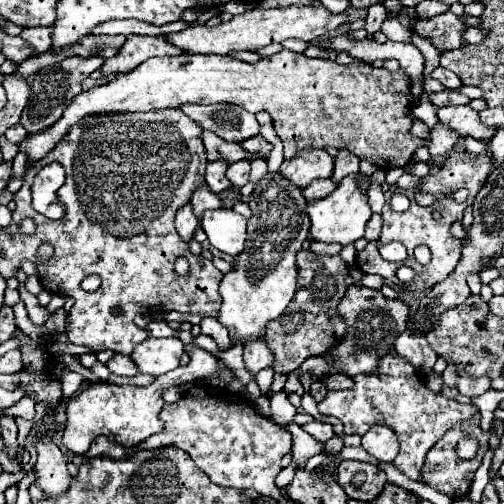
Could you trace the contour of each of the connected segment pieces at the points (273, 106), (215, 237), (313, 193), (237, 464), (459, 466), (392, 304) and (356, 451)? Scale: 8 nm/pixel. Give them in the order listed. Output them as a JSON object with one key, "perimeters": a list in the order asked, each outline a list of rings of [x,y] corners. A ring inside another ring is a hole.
{"perimeters":[[[[282,49],[254,65],[230,55],[188,53],[176,57],[152,57],[140,63],[134,71],[76,95],[54,125],[46,131],[38,131],[36,135],[26,135],[26,139],[18,143],[18,149],[26,153],[28,163],[34,163],[46,157],[46,153],[74,123],[80,123],[90,115],[140,113],[178,107],[184,103],[234,103],[242,105],[250,113],[258,113],[262,109],[268,111],[272,115],[272,125],[284,143],[284,159],[292,159],[306,147],[336,147],[388,171],[404,167],[420,145],[428,145],[430,155],[438,157],[450,153],[458,141],[456,131],[442,123],[430,131],[430,141],[414,139],[410,135],[412,121],[406,113],[412,105],[412,97],[410,81],[402,71],[388,73],[386,69],[374,69],[371,64],[361,61],[340,65],[330,59],[308,59],[304,53]]],[[[232,209],[206,211],[202,217],[202,229],[206,231],[210,245],[222,253],[236,257],[246,247],[246,219]]],[[[316,179],[304,189],[304,199],[312,201],[312,199],[328,197],[334,191],[334,187],[336,187],[336,183],[332,179]]],[[[194,385],[190,387],[176,403],[166,403],[160,411],[160,419],[164,421],[164,429],[158,435],[152,435],[150,439],[142,441],[138,447],[118,447],[116,443],[110,443],[110,439],[94,439],[94,443],[90,445],[90,451],[86,453],[88,457],[98,457],[98,455],[110,455],[112,459],[122,459],[124,455],[134,451],[144,451],[144,449],[156,449],[156,447],[166,447],[166,445],[176,445],[180,449],[184,449],[192,461],[212,479],[212,483],[220,485],[220,487],[234,487],[234,489],[254,489],[260,495],[272,497],[272,499],[280,499],[282,491],[276,487],[276,475],[282,471],[282,457],[290,453],[292,449],[292,435],[290,431],[286,431],[280,425],[274,425],[272,419],[256,413],[250,405],[246,403],[238,403],[232,399],[226,399],[226,395],[222,395],[216,389],[210,387],[202,387],[202,385]]],[[[476,415],[474,417],[474,421],[470,421],[470,423],[466,423],[464,425],[464,431],[462,431],[462,427],[454,427],[454,429],[450,429],[430,451],[428,451],[428,455],[426,455],[426,465],[424,465],[424,483],[430,483],[430,487],[434,487],[436,491],[440,491],[440,493],[444,493],[444,495],[448,495],[448,497],[456,497],[456,499],[460,499],[460,497],[464,497],[468,491],[470,491],[470,485],[472,485],[472,479],[474,479],[474,471],[480,467],[480,463],[482,463],[482,457],[484,457],[484,453],[488,451],[488,433],[484,433],[484,431],[480,431],[480,415]],[[464,435],[476,435],[476,439],[478,439],[478,453],[476,453],[476,457],[472,457],[472,459],[460,459],[458,457],[458,453],[456,453],[456,445],[458,445],[458,441],[464,437]]],[[[350,285],[346,295],[338,303],[338,315],[342,315],[342,321],[346,323],[346,337],[340,339],[334,347],[330,347],[328,353],[308,357],[298,373],[312,373],[312,377],[320,379],[334,373],[344,375],[358,375],[358,373],[376,373],[378,363],[382,357],[392,353],[394,339],[408,329],[408,317],[410,309],[402,299],[386,299],[378,289],[368,289],[364,285]]],[[[344,447],[342,453],[340,453],[340,457],[342,459],[360,459],[360,461],[374,465],[378,465],[379,463],[370,453],[366,453],[362,447]]]]}

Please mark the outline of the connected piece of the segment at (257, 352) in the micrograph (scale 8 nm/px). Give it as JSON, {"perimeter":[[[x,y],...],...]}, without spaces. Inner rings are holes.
{"perimeter":[[[264,339],[244,345],[244,363],[252,375],[256,375],[264,367],[272,367],[272,359],[274,357],[272,357],[268,345],[264,343]]]}

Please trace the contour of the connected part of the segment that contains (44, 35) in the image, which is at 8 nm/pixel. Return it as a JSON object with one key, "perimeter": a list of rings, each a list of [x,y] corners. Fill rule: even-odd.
{"perimeter":[[[34,27],[34,29],[24,29],[24,31],[20,33],[20,37],[22,37],[28,45],[32,45],[38,53],[44,53],[44,51],[48,51],[48,47],[50,47],[50,33],[52,33],[52,27],[46,27],[46,29]]]}

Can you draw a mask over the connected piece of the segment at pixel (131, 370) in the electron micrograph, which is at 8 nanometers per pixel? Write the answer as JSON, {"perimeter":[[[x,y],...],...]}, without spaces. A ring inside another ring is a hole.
{"perimeter":[[[114,355],[110,361],[108,361],[108,369],[114,373],[114,375],[124,375],[124,377],[132,377],[138,373],[138,367],[134,367],[134,361],[128,357],[128,355]]]}

